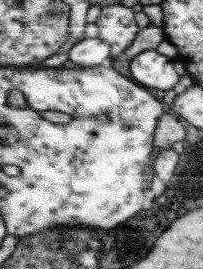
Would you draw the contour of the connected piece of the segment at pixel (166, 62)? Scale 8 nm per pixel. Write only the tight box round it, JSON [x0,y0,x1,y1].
[131,50,182,93]

